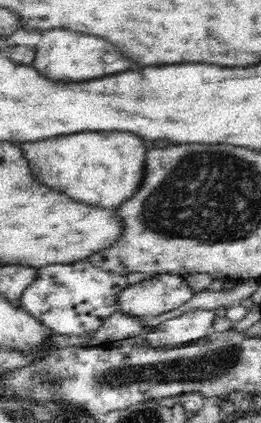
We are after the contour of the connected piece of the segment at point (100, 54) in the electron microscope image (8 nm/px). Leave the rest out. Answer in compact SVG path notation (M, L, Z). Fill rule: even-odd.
M63 29L43 31L38 43L34 48L34 61L32 67L50 81L67 81L70 83L81 83L81 81L93 81L107 75L115 75L121 71L131 69L133 61L127 57L121 57L113 45L109 45L105 39L79 35Z

